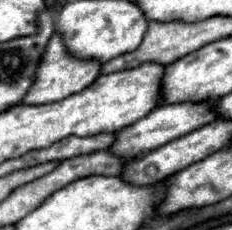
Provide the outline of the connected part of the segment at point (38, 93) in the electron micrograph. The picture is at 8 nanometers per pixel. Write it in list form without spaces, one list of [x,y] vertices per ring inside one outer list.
[[[55,34],[55,36],[51,36],[51,40],[43,52],[43,60],[39,62],[39,68],[35,70],[35,80],[33,80],[31,88],[27,90],[27,96],[23,96],[21,104],[41,106],[41,104],[59,102],[71,94],[77,94],[83,88],[87,88],[99,76],[99,68],[101,68],[101,62],[97,62],[97,60],[71,58],[63,48],[61,38]]]

